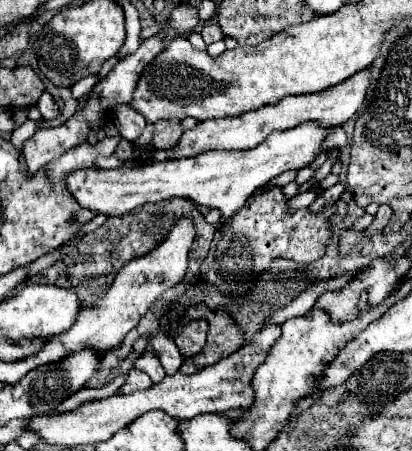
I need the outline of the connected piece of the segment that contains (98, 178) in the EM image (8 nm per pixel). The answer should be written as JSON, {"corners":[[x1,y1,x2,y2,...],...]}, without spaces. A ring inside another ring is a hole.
{"corners":[[300,124,284,132,272,132,256,150,232,150,220,152,210,150,192,158,166,160,154,164,120,164,118,168,78,168,72,170,64,182,66,190,76,198,76,202,104,216,122,216,132,208,138,208,148,202,160,202,166,198,190,198,200,206,222,210,222,220,226,222,244,202,254,194,256,188,266,186,272,178,280,176,286,170,296,170,312,164,320,154,320,144,326,138,328,128,318,124]]}

